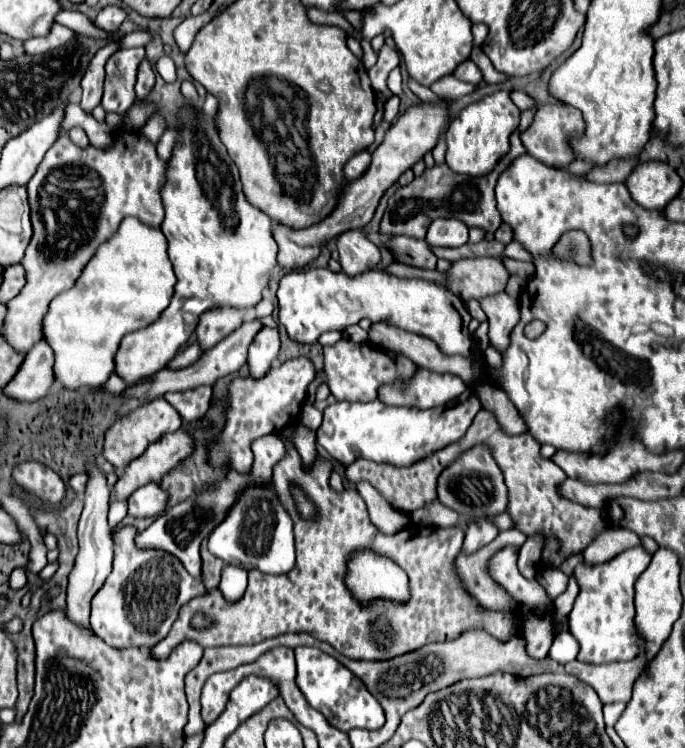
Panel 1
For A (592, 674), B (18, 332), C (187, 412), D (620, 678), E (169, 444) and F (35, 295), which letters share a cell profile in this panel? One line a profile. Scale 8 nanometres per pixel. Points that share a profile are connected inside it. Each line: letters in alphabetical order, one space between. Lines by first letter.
A D
B F
C
E

